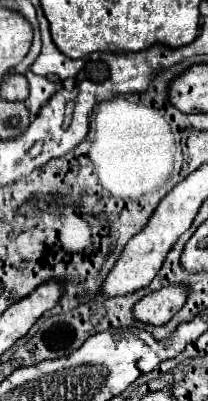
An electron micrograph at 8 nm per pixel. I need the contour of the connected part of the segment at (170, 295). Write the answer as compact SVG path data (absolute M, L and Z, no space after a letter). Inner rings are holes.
M170 285L160 291L148 293L144 299L140 299L134 307L134 317L152 323L152 325L164 325L168 323L176 311L186 303L188 299L188 289L184 285Z

